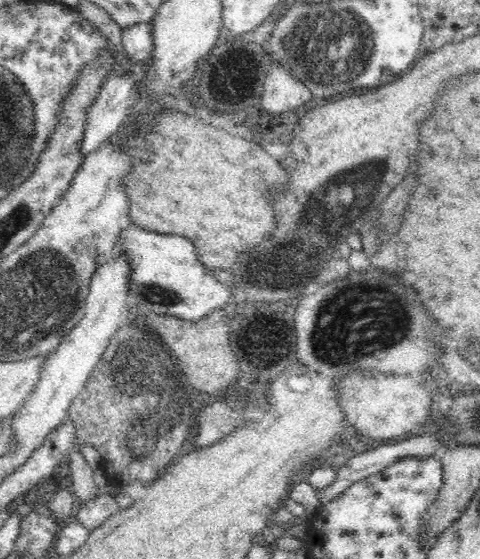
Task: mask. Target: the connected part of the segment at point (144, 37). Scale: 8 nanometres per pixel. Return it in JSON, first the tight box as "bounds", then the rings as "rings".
{"bounds":[122,23,153,62],"rings":[[[138,23],[128,28],[122,28],[122,47],[133,62],[152,59],[153,34],[152,23]]]}

